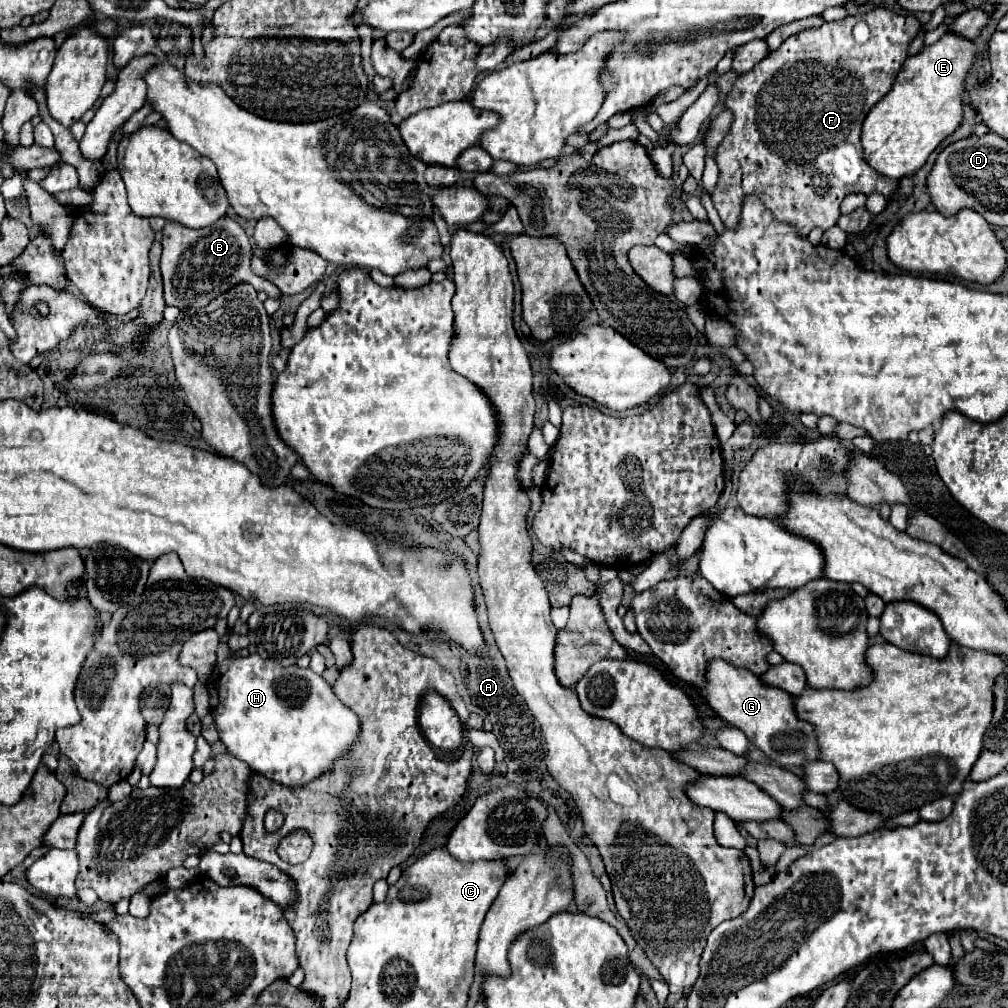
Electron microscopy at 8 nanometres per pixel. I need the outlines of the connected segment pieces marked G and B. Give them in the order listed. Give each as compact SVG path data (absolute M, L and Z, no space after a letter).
M709 660L705 666L705 684L701 688L701 696L711 706L711 710L743 730L751 744L755 744L769 760L781 766L801 766L819 758L815 730L807 722L799 722L793 708L793 696L779 688L763 686L759 676L745 668L735 668L725 660Z
M233 218L217 220L215 224L199 230L189 230L181 224L177 226L165 222L161 246L161 276L167 306L175 306L179 310L201 308L215 300L219 294L243 282L255 286L255 290L267 292L267 296L271 298L281 298L281 292L273 282L259 278L251 272L253 242Z

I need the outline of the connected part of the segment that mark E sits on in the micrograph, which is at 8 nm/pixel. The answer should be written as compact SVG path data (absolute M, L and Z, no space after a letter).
M947 32L939 42L903 62L891 92L871 108L863 124L861 144L873 170L893 180L913 176L927 162L929 154L959 128L963 118L963 82L973 58L973 42Z

